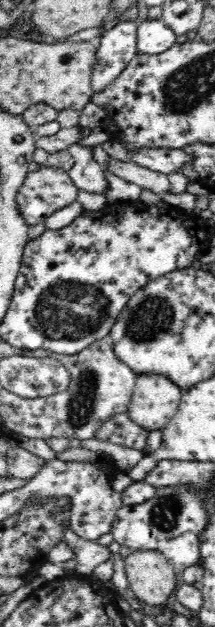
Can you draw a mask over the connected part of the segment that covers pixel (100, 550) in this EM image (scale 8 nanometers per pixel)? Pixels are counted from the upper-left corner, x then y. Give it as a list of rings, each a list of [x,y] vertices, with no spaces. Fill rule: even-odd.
[[[71,526],[64,530],[63,539],[73,548],[76,548],[74,556],[77,559],[76,574],[91,576],[94,568],[97,568],[103,562],[107,562],[107,560],[111,560],[109,547],[77,537],[75,532],[71,530]]]

